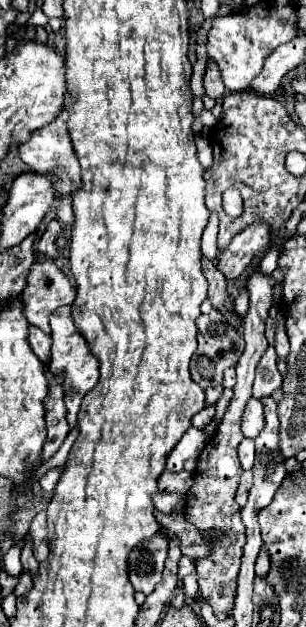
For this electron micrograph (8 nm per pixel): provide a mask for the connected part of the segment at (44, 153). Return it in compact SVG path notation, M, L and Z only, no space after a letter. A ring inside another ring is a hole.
M61 112L51 124L35 130L23 146L19 146L21 160L37 174L55 174L59 196L71 196L79 188L79 160L71 146L71 136L67 130L67 112Z

